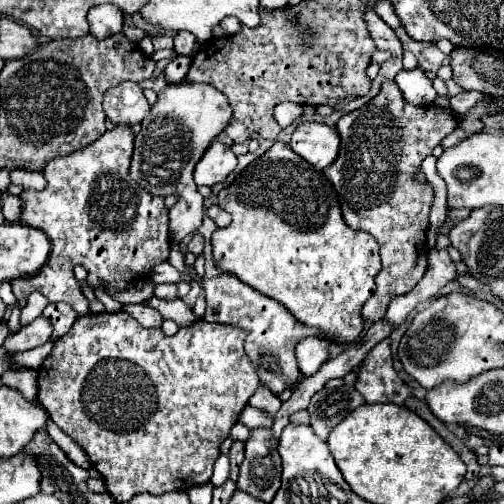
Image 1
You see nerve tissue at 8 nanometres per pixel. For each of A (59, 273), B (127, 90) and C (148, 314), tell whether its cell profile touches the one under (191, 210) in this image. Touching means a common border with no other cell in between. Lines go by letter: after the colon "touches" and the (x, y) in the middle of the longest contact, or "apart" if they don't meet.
A: touches (129, 168)
B: touches (146, 115)
C: apart

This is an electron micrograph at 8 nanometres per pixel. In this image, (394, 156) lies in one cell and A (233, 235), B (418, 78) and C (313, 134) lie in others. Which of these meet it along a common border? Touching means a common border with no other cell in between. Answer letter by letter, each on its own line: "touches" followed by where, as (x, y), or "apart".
A: touches (377, 245)
B: touches (405, 98)
C: touches (338, 149)

